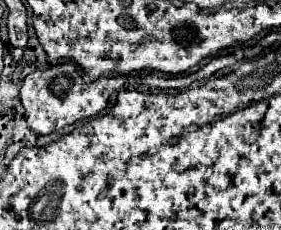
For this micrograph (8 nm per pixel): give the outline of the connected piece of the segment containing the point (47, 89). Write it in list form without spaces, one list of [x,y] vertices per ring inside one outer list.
[[[56,64],[46,72],[36,70],[28,74],[20,88],[20,100],[26,110],[24,118],[28,128],[36,136],[48,136],[72,126],[78,120],[100,114],[110,102],[110,78],[98,78],[90,82],[76,72],[74,64]]]

